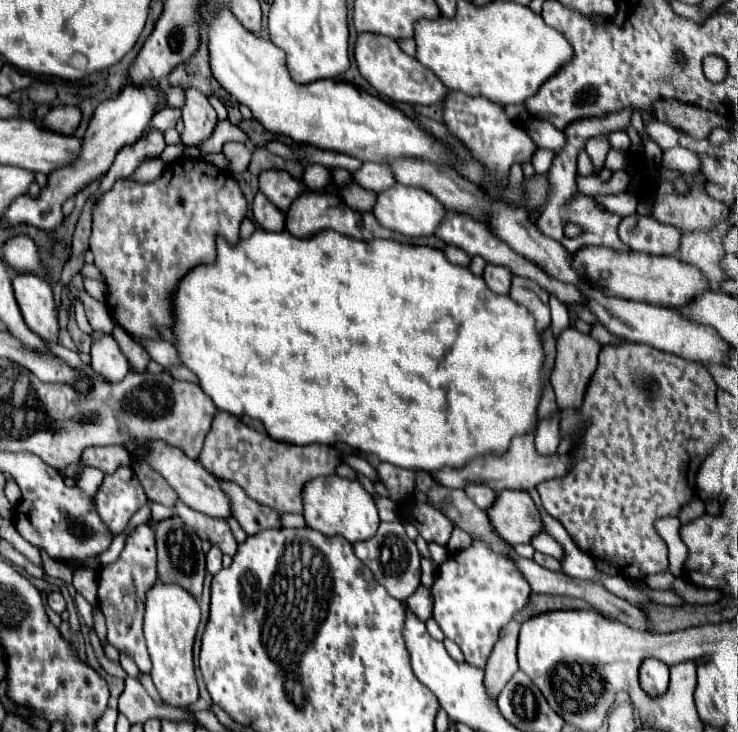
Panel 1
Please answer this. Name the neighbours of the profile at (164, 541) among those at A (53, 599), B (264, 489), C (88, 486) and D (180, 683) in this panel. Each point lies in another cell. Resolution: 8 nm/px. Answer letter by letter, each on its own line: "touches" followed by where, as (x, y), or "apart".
A: apart
B: apart
C: apart
D: touches (181, 588)

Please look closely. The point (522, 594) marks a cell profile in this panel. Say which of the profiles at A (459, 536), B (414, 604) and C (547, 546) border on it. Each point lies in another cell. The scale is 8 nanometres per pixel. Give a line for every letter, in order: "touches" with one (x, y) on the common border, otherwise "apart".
A: touches (464, 548)
B: touches (432, 602)
C: apart

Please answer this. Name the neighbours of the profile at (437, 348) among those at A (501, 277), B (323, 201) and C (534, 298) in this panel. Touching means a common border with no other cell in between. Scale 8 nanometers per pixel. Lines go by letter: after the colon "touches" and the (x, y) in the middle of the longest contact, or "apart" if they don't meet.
A: touches (492, 291)
B: touches (362, 239)
C: touches (528, 313)

